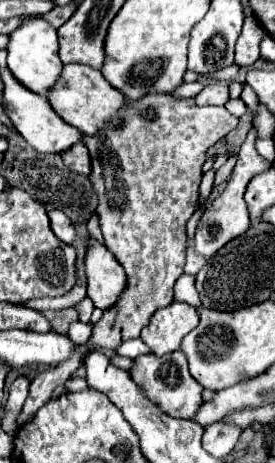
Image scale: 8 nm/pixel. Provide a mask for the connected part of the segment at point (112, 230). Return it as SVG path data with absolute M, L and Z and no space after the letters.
M174 96L126 100L122 116L126 116L122 128L106 130L102 136L84 136L84 142L92 156L90 180L94 180L94 190L100 198L100 228L108 250L126 270L128 288L118 304L106 310L94 324L86 344L76 348L68 360L40 372L32 380L18 426L26 424L52 398L54 388L62 386L90 352L114 350L124 340L138 338L150 316L174 300L174 284L184 272L186 222L196 212L204 154L238 126L238 118L222 106L196 106L192 98L176 100Z

